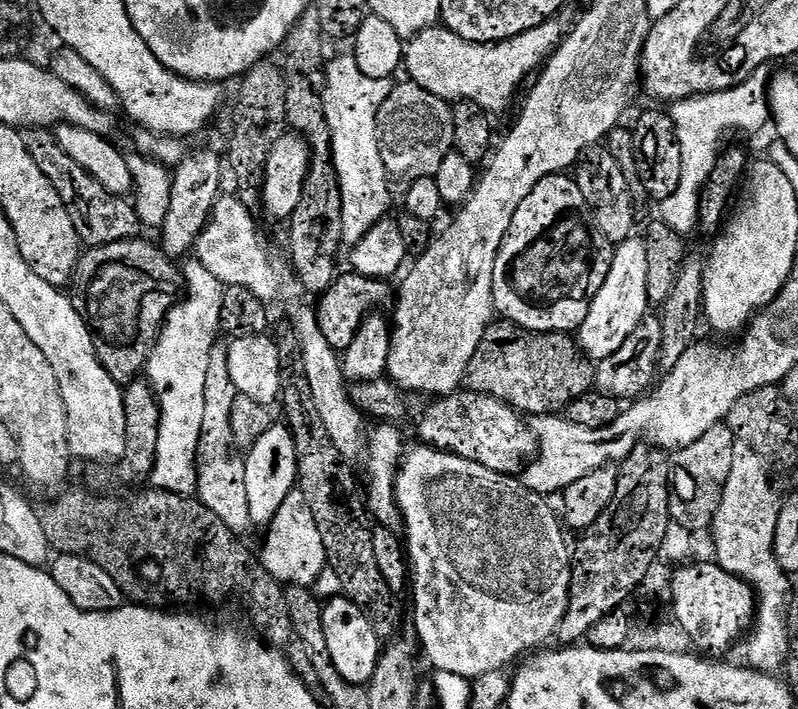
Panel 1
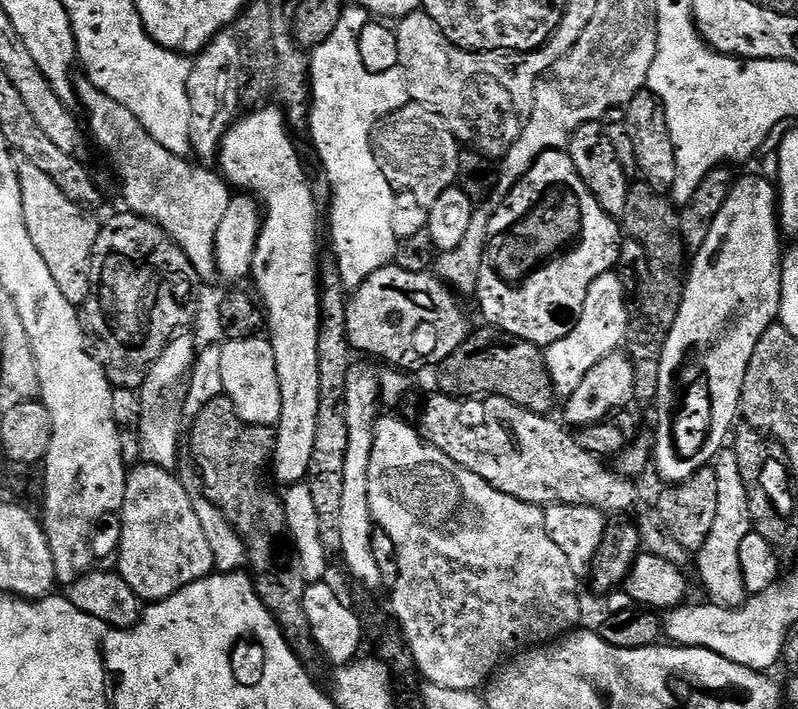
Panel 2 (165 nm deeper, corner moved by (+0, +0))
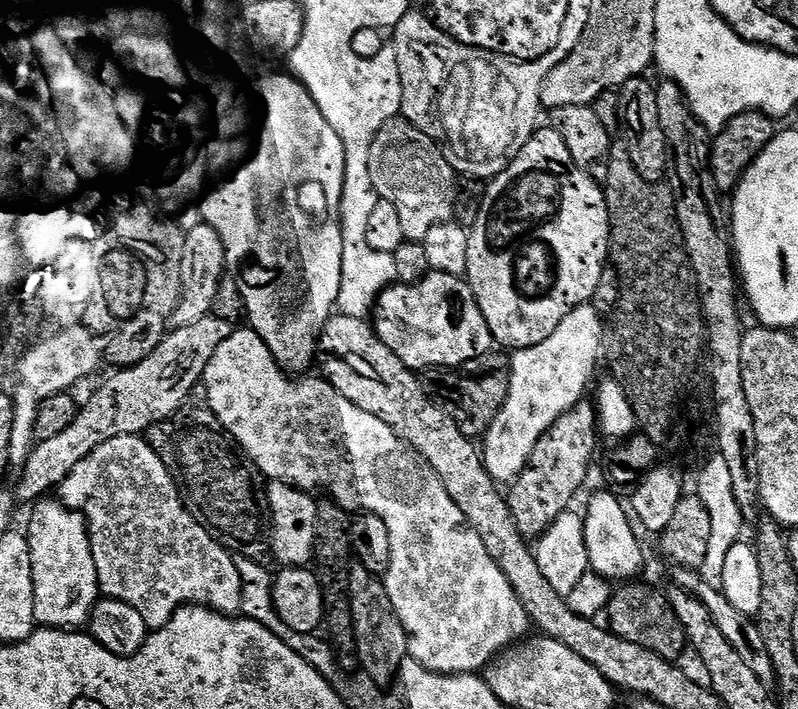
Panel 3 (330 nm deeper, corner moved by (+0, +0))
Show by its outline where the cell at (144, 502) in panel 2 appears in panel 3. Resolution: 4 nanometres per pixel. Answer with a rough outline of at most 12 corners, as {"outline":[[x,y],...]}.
{"outline":[[144,439],[62,481],[101,593],[149,630],[180,608],[236,616],[233,553]]}

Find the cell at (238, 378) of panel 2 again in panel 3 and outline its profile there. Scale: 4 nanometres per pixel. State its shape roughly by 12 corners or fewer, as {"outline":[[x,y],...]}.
{"outline":[[251,330],[207,407],[269,481],[382,518],[384,589],[467,676],[528,611],[442,478]]}

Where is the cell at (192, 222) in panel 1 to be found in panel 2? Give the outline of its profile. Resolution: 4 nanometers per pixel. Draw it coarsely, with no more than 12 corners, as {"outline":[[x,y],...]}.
{"outline":[[216,35],[192,63],[191,153],[219,157],[242,106],[240,48]]}

